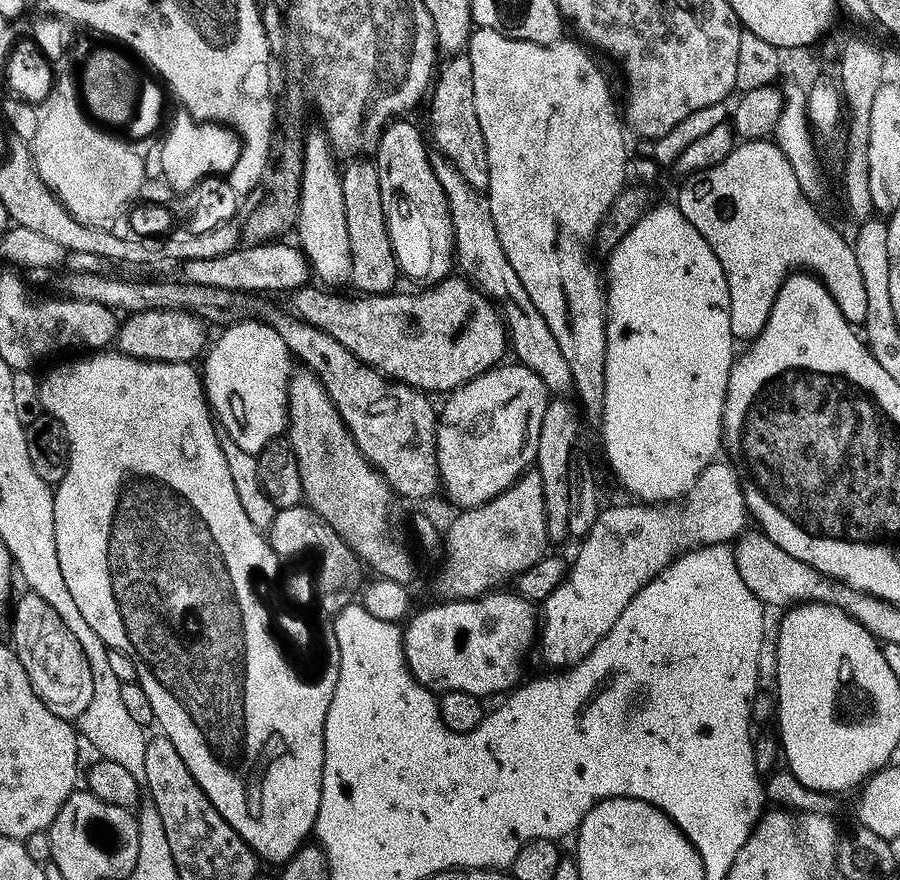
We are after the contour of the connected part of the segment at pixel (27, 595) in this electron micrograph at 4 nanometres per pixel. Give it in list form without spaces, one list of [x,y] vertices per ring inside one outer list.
[[[25,591],[23,595],[15,597],[10,646],[16,651],[34,694],[38,694],[46,710],[63,720],[79,721],[86,706],[90,706],[90,698],[94,698],[94,674],[90,674],[90,662],[86,662],[86,654],[82,654],[82,646],[78,646],[74,634],[66,630],[66,622],[62,622],[38,594]]]

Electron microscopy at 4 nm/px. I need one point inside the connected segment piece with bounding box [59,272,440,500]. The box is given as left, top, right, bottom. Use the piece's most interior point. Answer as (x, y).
(394, 425)

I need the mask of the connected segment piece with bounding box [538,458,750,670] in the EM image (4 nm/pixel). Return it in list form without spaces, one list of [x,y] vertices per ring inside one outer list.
[[[717,458],[707,464],[696,484],[679,502],[631,502],[616,504],[613,508],[601,507],[598,522],[594,522],[594,526],[590,526],[590,534],[579,541],[580,549],[570,560],[564,581],[538,608],[538,648],[540,644],[540,656],[552,670],[563,670],[582,662],[582,658],[586,658],[590,650],[610,634],[610,626],[614,626],[614,622],[618,622],[618,614],[630,606],[630,598],[634,598],[638,590],[642,590],[670,561],[681,555],[682,550],[735,541],[749,527],[750,517],[741,477],[737,469],[723,459]]]

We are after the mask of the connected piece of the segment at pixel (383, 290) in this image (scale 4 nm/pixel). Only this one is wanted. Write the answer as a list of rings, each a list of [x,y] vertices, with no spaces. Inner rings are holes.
[[[352,158],[347,161],[347,164],[346,168],[343,167],[340,181],[342,182],[342,198],[346,206],[346,230],[350,234],[350,254],[352,255],[350,284],[351,287],[356,287],[353,289],[370,296],[387,296],[397,287],[396,276],[401,275],[401,268],[397,264],[392,238],[388,232],[387,218],[384,217],[376,165],[368,158]]]

